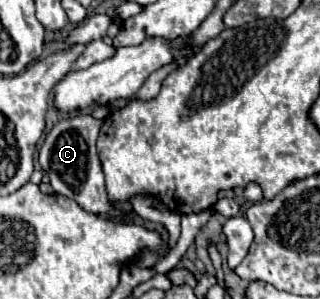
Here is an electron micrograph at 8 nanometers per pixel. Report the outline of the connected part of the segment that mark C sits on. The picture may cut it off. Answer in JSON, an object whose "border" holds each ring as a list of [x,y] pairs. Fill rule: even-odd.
{"border":[[[77,115],[77,117],[61,119],[51,129],[51,133],[45,137],[45,141],[39,149],[39,163],[41,163],[43,171],[49,173],[51,187],[55,193],[77,201],[89,213],[109,215],[109,217],[125,217],[127,213],[117,209],[107,199],[107,193],[105,193],[101,163],[99,163],[97,149],[95,149],[95,141],[97,141],[101,125],[103,125],[103,121],[95,119],[91,115]]]}

